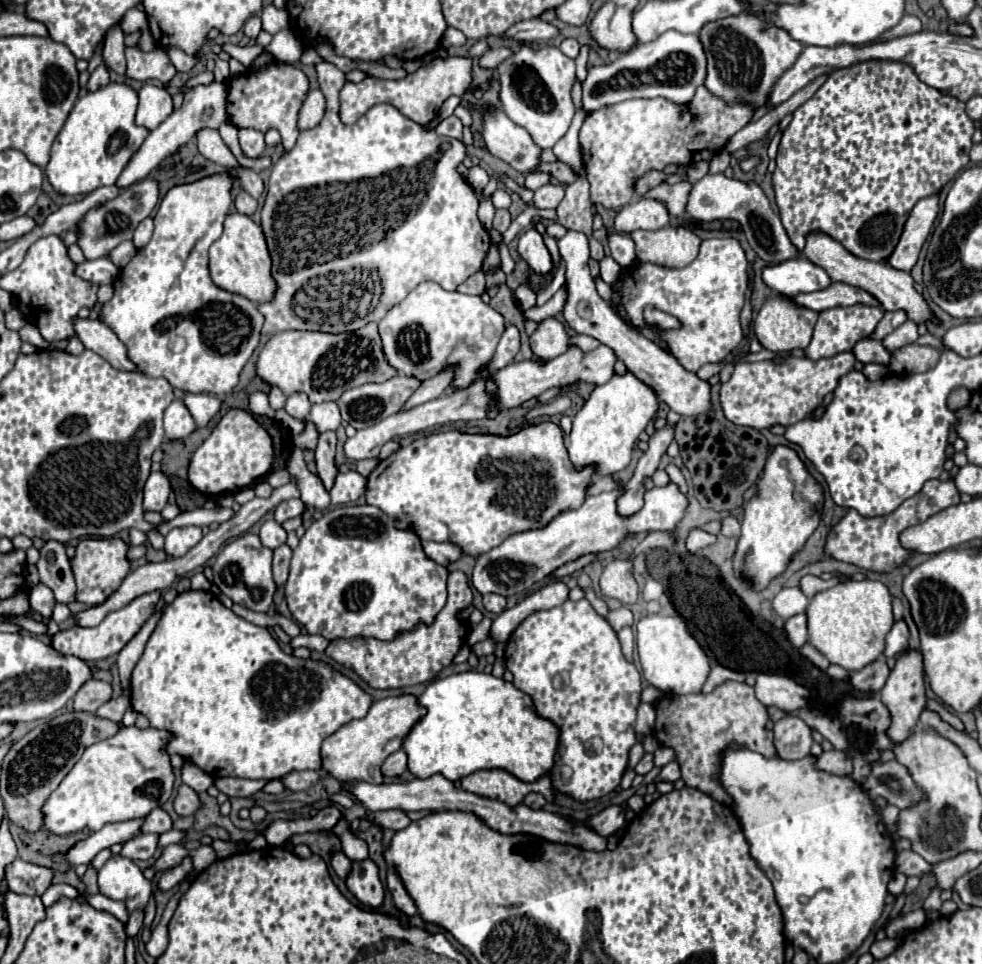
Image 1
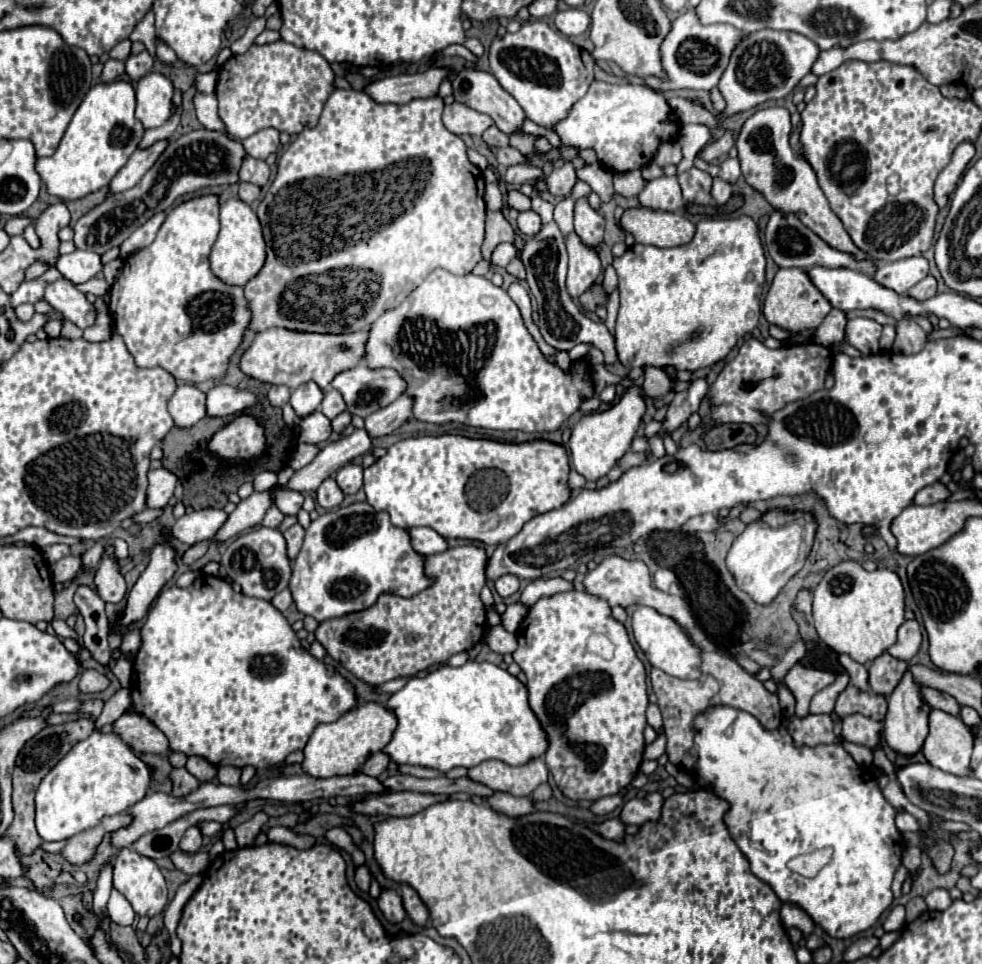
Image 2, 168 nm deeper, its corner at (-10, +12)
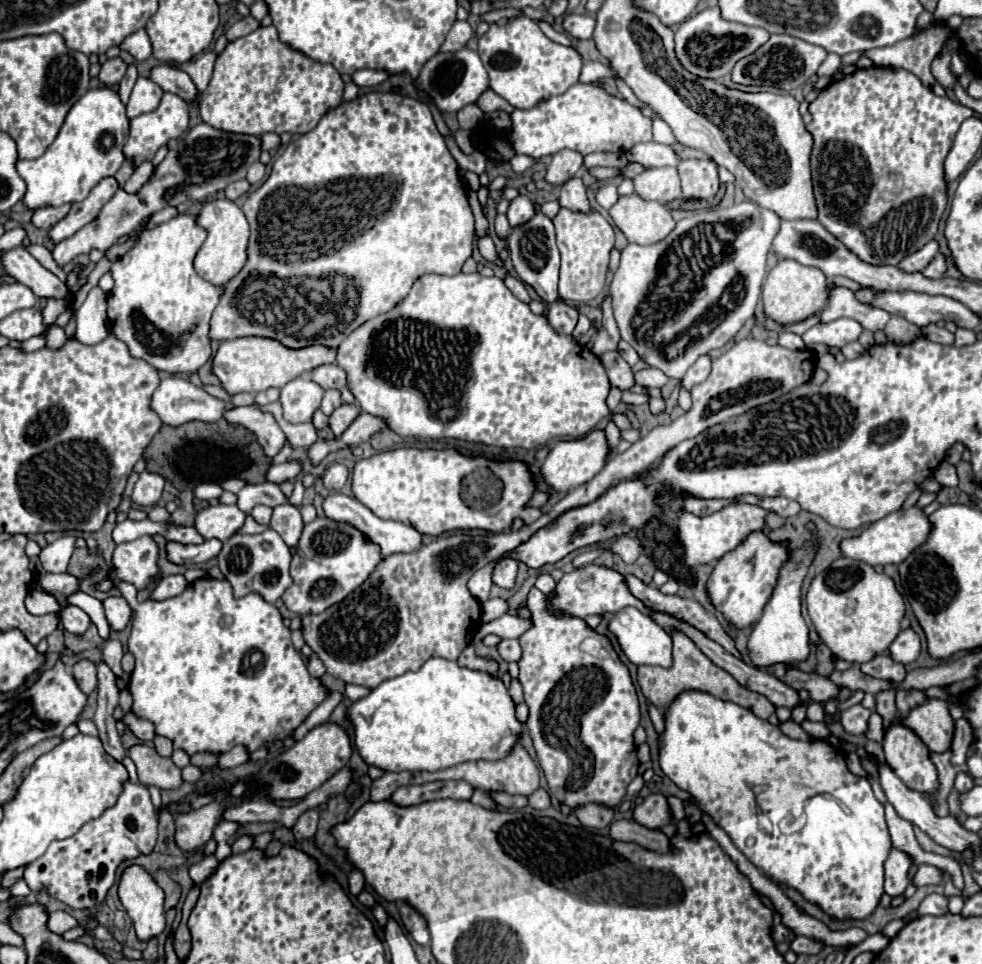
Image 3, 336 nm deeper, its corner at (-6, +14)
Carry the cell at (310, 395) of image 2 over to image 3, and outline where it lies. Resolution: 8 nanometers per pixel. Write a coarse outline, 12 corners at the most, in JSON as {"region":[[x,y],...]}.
{"region":[[308,376],[282,388],[284,420],[310,422],[324,390]]}

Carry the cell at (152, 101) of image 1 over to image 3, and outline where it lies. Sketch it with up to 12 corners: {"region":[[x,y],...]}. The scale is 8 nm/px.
{"region":[[138,78],[128,100],[128,118],[154,112],[162,88]]}

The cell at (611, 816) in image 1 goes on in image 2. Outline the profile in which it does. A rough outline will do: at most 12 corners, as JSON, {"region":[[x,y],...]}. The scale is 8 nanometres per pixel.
{"region":[[650,794],[650,804],[630,800],[622,808],[622,822],[642,826],[660,818],[664,798]]}

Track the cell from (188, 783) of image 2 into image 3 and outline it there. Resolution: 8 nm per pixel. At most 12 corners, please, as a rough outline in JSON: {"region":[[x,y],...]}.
{"region":[[134,746],[142,784],[160,790],[182,786],[182,770],[154,748]]}

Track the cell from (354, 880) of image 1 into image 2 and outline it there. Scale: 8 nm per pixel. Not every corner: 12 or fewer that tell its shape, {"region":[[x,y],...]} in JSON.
{"region":[[384,890],[378,906],[384,918],[398,924],[406,918],[400,896]]}

